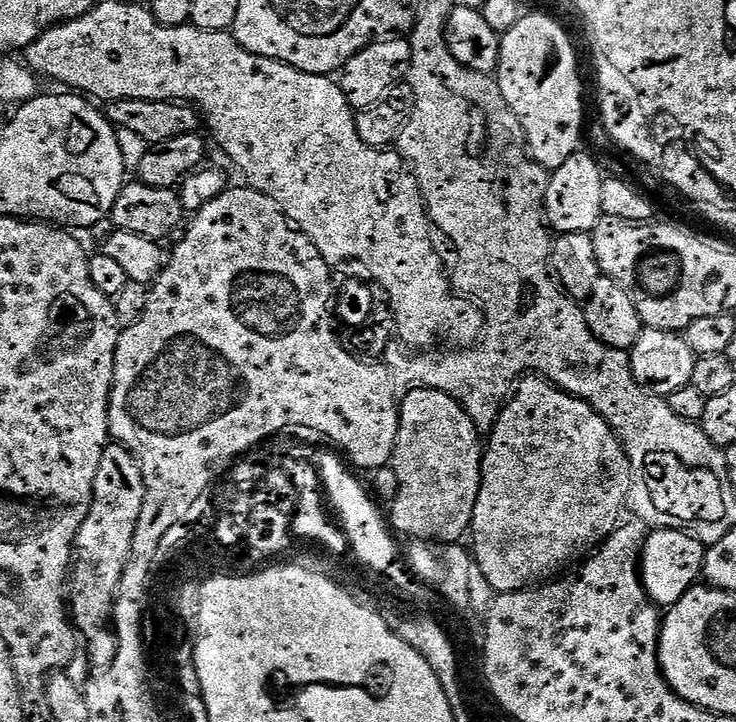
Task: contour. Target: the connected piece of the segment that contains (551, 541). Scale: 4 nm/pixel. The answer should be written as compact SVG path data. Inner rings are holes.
M535 374L525 375L515 385L510 399L501 408L500 417L496 419L496 425L486 440L484 463L480 466L480 493L478 494L478 502L474 506L474 518L470 529L470 541L472 540L470 552L474 557L474 564L481 568L482 573L486 576L486 581L496 594L521 592L524 588L539 586L551 581L565 571L563 568L575 556L581 555L580 557L583 557L593 546L608 539L608 535L621 523L622 517L620 515L626 512L628 495L632 485L632 467L628 461L628 455L624 453L623 444L612 431L612 427L604 421L603 416L599 416L584 400L571 396L568 392L563 392L551 380Z

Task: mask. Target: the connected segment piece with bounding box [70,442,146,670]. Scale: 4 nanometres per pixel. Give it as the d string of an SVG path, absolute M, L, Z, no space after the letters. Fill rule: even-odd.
M115 442L109 443L102 454L102 462L98 462L98 478L94 478L94 498L90 506L90 514L86 518L86 522L82 522L82 526L76 535L74 559L70 569L70 615L72 623L75 624L83 643L84 640L88 643L88 656L92 659L93 669L96 670L109 668L114 662L116 634L110 623L112 603L116 600L118 582L122 578L124 567L128 565L128 559L132 557L134 530L138 526L142 514L145 491L146 485L140 469L140 461L132 455L130 449Z

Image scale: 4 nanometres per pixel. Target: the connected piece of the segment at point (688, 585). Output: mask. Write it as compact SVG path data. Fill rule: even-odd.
M658 528L649 531L644 539L644 549L640 552L640 574L644 589L652 603L667 610L677 604L689 590L697 587L704 571L706 545L690 532L673 528Z

